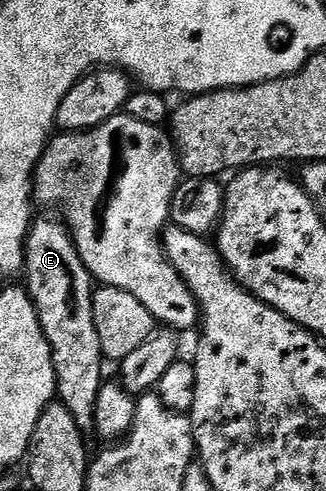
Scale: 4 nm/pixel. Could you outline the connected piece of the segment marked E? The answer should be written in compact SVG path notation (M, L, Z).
M35 219L26 233L25 249L24 287L34 299L40 326L54 356L57 399L66 407L68 414L76 418L76 426L80 426L83 434L93 433L96 398L104 383L104 357L96 334L96 322L92 318L95 281L76 250L70 229L61 219Z

